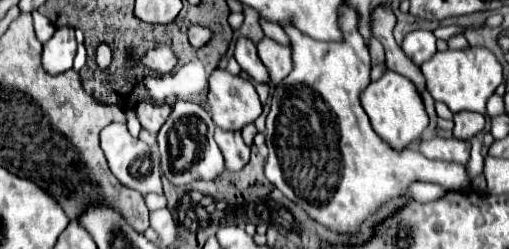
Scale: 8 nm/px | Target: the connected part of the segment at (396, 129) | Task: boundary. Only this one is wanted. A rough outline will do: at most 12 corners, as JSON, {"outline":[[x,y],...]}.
{"outline":[[387,70],[361,92],[373,130],[395,150],[429,126],[419,90]]}

